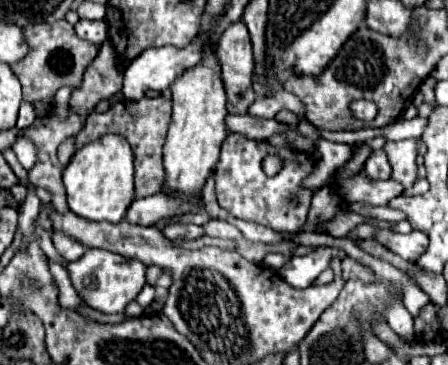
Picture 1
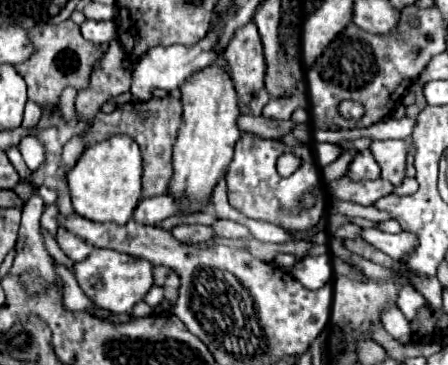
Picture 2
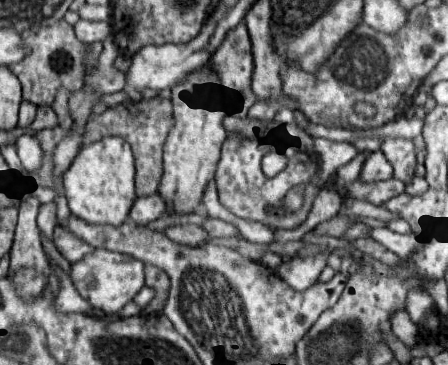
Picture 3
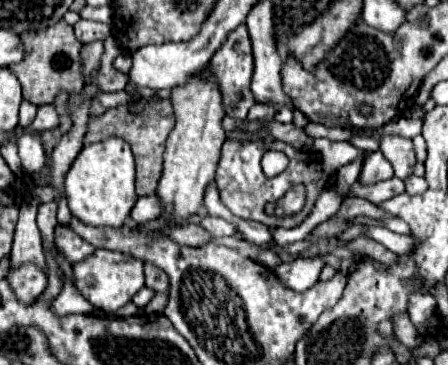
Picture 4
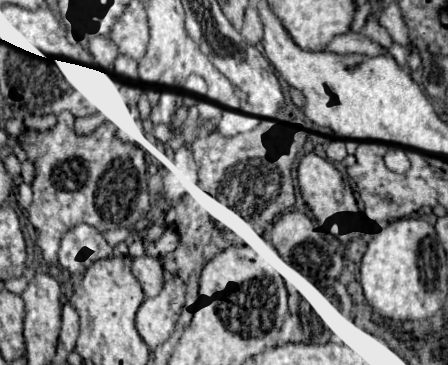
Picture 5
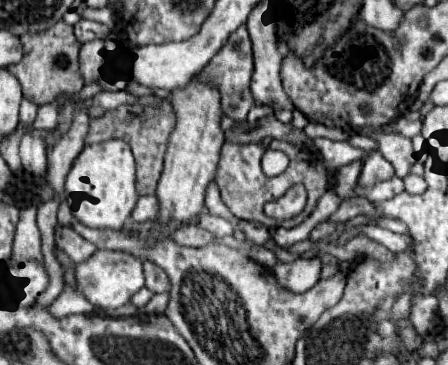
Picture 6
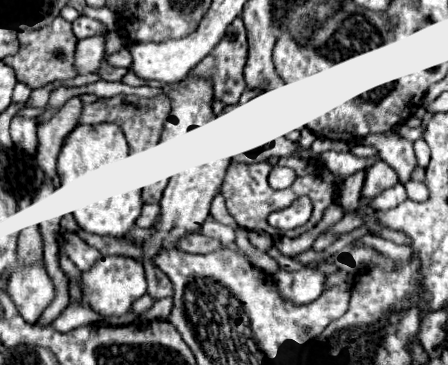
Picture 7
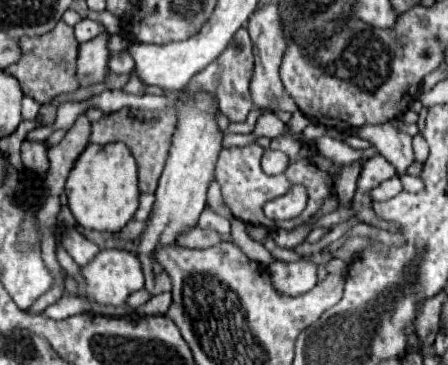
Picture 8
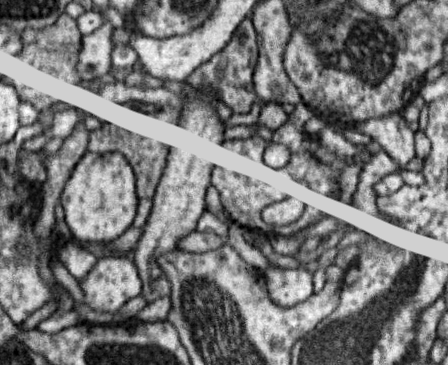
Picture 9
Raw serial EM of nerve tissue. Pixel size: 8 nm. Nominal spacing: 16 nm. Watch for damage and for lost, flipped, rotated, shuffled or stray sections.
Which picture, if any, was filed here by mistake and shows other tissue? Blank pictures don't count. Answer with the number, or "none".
5

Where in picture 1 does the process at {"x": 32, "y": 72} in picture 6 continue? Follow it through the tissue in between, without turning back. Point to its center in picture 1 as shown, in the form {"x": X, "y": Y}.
{"x": 57, "y": 57}

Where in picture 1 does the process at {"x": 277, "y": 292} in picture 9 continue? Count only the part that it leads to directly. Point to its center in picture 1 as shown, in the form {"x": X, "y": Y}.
{"x": 301, "y": 271}

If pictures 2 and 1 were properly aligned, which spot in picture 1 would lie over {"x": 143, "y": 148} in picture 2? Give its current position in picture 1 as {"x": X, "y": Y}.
{"x": 135, "y": 148}

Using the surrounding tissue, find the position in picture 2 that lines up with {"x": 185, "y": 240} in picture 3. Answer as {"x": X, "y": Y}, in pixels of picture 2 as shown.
{"x": 193, "y": 240}

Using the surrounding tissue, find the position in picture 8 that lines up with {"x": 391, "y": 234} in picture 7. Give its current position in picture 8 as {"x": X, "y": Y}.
{"x": 386, "y": 223}

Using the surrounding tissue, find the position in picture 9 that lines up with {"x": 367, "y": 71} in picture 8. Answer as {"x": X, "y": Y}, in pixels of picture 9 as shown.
{"x": 370, "y": 63}

